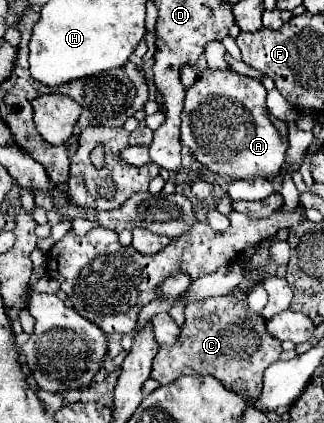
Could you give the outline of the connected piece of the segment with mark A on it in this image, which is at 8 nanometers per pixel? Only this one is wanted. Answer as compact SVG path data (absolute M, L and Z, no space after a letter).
M203 71L195 85L187 89L185 93L185 105L181 111L181 143L185 143L191 151L191 155L205 165L209 171L219 173L229 179L249 179L249 177L263 177L263 179L275 179L285 163L287 155L287 143L281 141L277 129L267 117L267 105L265 105L267 91L265 87L251 77L231 73L231 71Z

